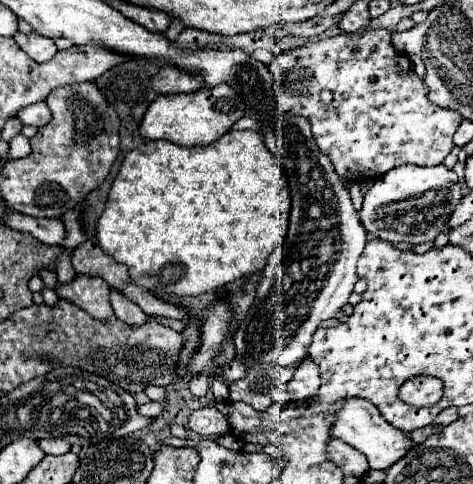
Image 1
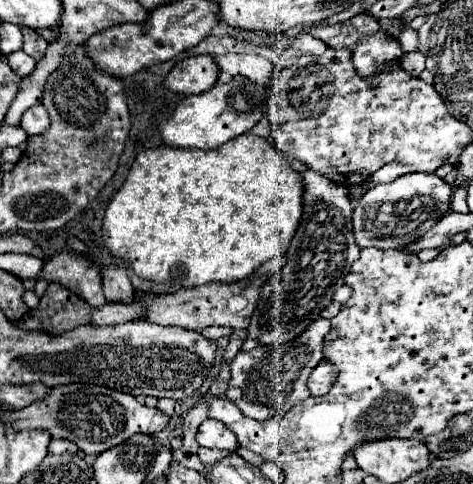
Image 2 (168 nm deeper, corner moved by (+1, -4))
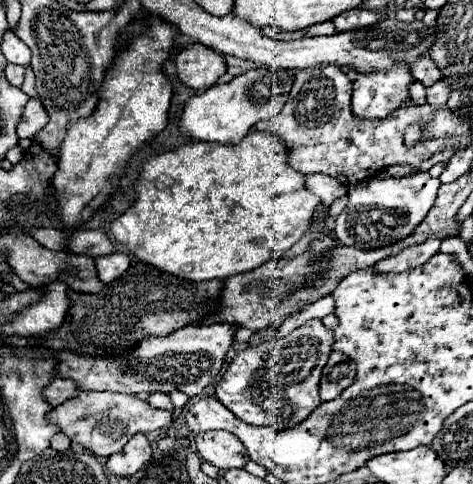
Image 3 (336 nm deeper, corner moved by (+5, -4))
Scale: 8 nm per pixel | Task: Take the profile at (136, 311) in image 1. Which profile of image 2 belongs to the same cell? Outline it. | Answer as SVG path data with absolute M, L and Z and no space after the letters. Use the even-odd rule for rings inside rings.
M107 267L103 271L103 291L105 291L105 299L115 303L133 303L135 297L135 289L127 277L127 269L125 267Z

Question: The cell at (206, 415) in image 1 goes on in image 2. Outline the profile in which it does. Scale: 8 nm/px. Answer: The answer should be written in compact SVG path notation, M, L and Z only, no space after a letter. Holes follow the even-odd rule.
M205 419L195 439L201 447L217 447L217 449L231 449L231 451L237 449L237 437L233 435L233 431L229 431L229 427L225 427L225 423L217 419Z

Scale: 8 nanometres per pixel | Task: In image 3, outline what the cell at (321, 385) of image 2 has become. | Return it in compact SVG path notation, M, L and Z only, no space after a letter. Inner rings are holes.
M333 351L321 375L321 399L331 401L341 395L355 379L355 363L341 351Z

